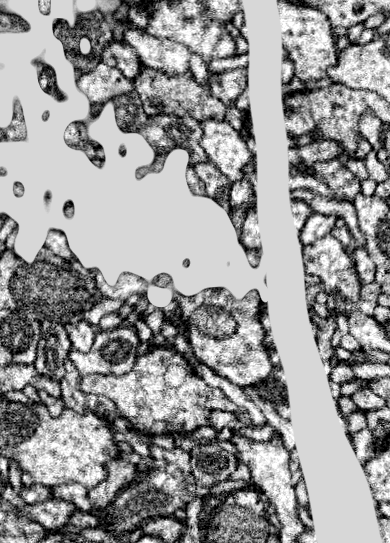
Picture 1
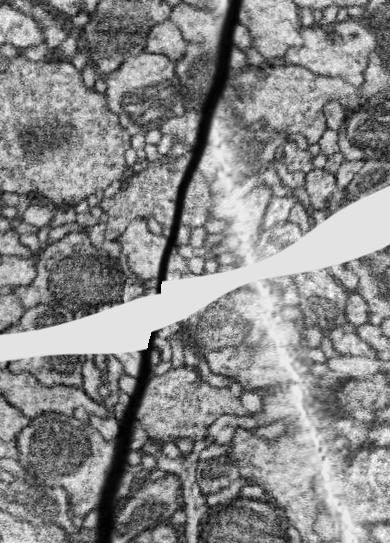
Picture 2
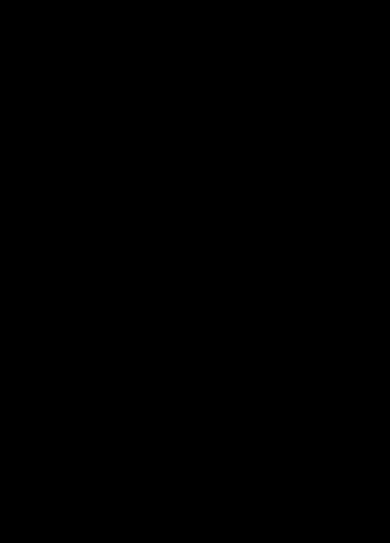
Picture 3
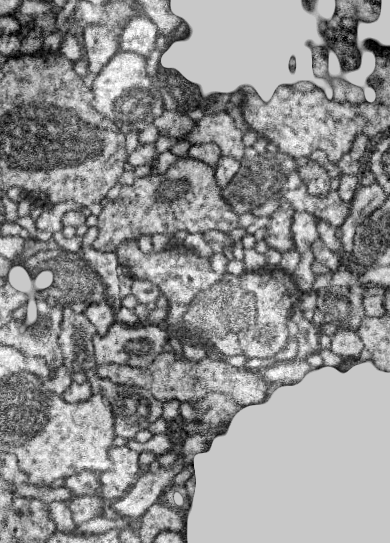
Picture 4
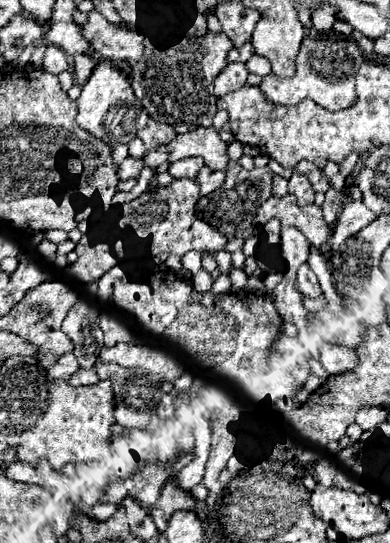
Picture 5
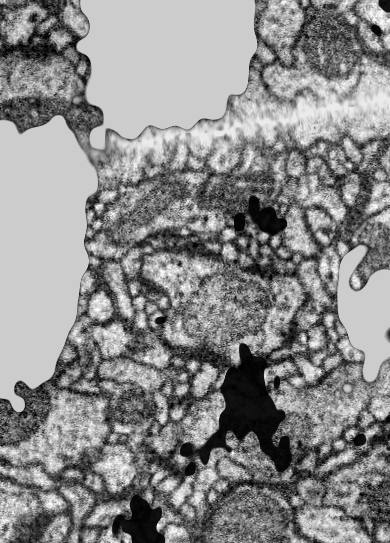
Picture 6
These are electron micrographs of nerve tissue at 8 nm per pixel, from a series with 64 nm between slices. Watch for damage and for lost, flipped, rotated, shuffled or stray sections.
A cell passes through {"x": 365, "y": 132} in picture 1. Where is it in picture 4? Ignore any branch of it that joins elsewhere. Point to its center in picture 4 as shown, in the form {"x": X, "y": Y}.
{"x": 359, "y": 149}

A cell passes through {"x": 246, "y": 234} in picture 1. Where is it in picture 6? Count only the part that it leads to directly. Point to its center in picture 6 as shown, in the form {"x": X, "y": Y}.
{"x": 297, "y": 239}

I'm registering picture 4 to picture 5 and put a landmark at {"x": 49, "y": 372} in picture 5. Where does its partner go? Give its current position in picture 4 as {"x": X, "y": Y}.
{"x": 44, "y": 383}

